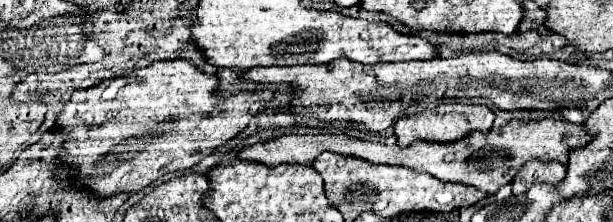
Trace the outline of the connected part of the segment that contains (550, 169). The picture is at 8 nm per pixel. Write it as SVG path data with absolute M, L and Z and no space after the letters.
M526 161L526 165L522 165L512 181L512 193L526 193L532 183L558 183L564 175L566 167L558 161Z

